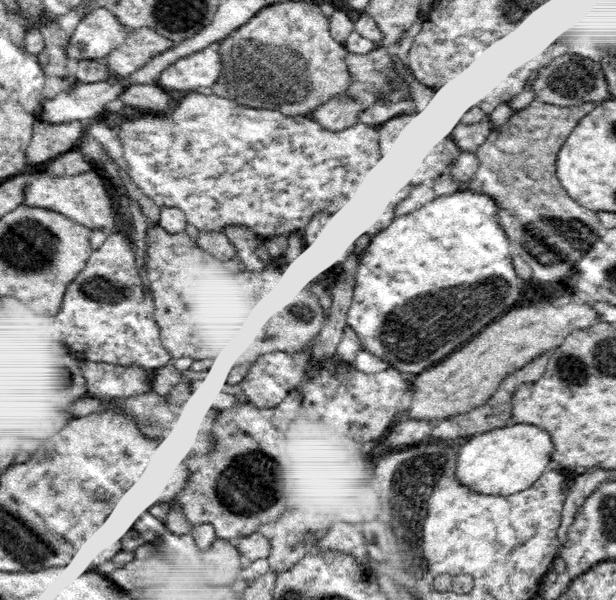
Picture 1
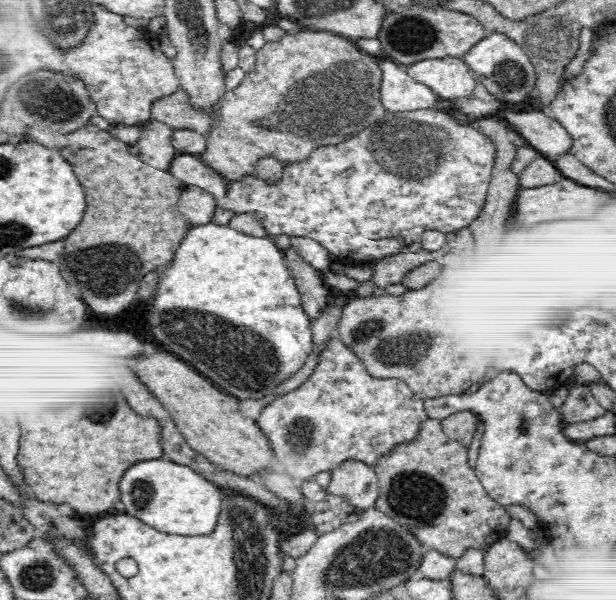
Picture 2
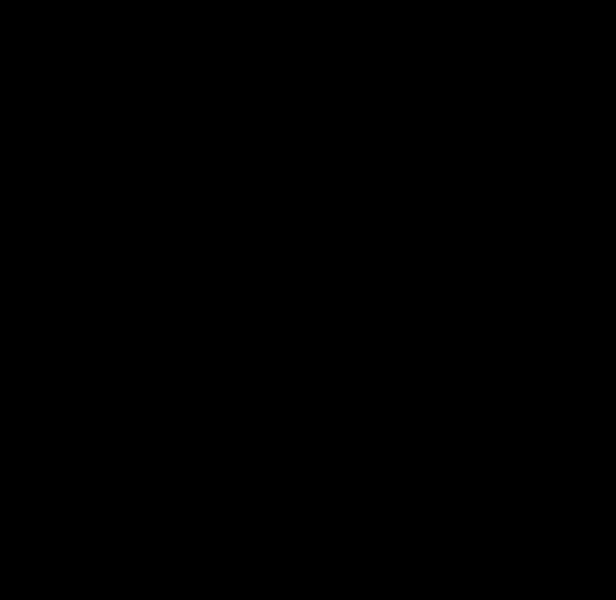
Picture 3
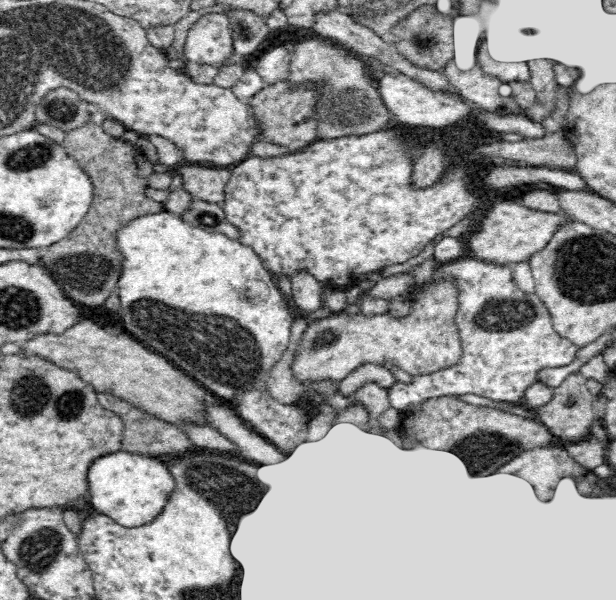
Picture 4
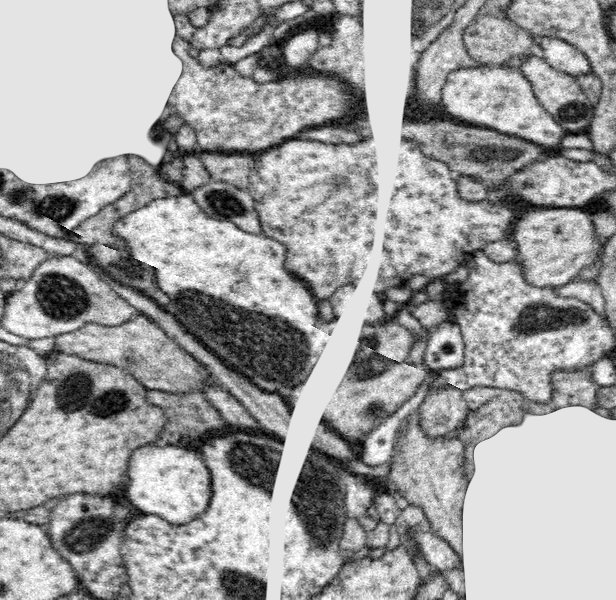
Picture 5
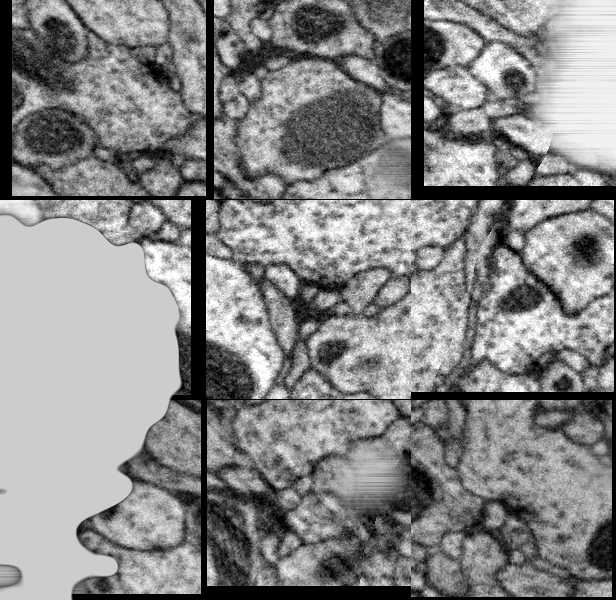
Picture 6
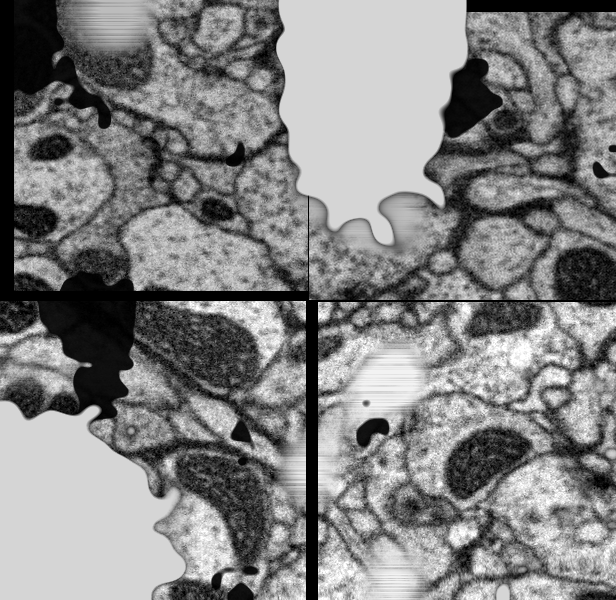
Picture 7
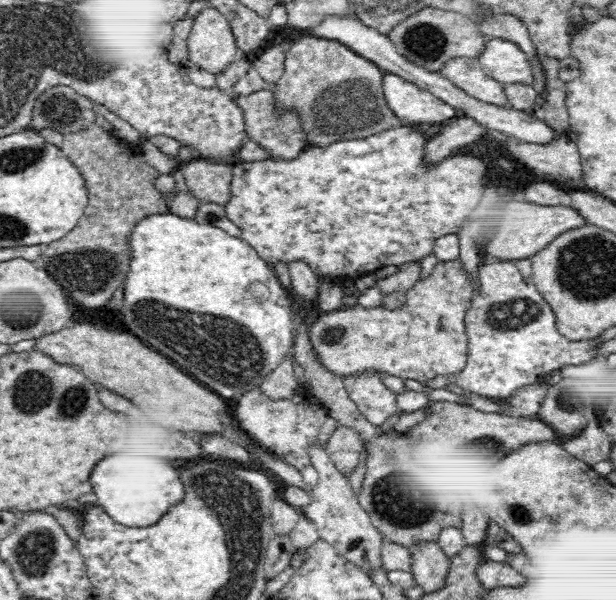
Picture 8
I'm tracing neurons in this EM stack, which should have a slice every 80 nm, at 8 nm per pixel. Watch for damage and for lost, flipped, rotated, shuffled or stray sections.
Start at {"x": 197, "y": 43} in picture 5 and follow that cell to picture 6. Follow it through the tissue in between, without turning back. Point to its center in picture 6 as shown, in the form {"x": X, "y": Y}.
{"x": 198, "y": 60}

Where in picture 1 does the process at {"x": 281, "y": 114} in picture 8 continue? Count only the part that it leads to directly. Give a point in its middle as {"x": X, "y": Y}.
{"x": 368, "y": 73}

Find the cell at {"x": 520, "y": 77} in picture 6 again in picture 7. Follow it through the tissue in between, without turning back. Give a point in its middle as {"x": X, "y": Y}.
{"x": 499, "y": 70}

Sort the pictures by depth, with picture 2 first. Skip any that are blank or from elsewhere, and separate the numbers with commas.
2, 6, 1, 8, 4, 7, 5

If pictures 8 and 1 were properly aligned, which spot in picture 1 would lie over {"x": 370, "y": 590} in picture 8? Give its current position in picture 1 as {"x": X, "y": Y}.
{"x": 288, "y": 576}

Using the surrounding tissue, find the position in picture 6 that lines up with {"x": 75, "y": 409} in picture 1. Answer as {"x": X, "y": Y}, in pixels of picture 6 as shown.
{"x": 548, "y": 422}

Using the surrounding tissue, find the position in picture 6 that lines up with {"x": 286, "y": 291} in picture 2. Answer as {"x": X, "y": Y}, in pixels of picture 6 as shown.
{"x": 256, "y": 309}

